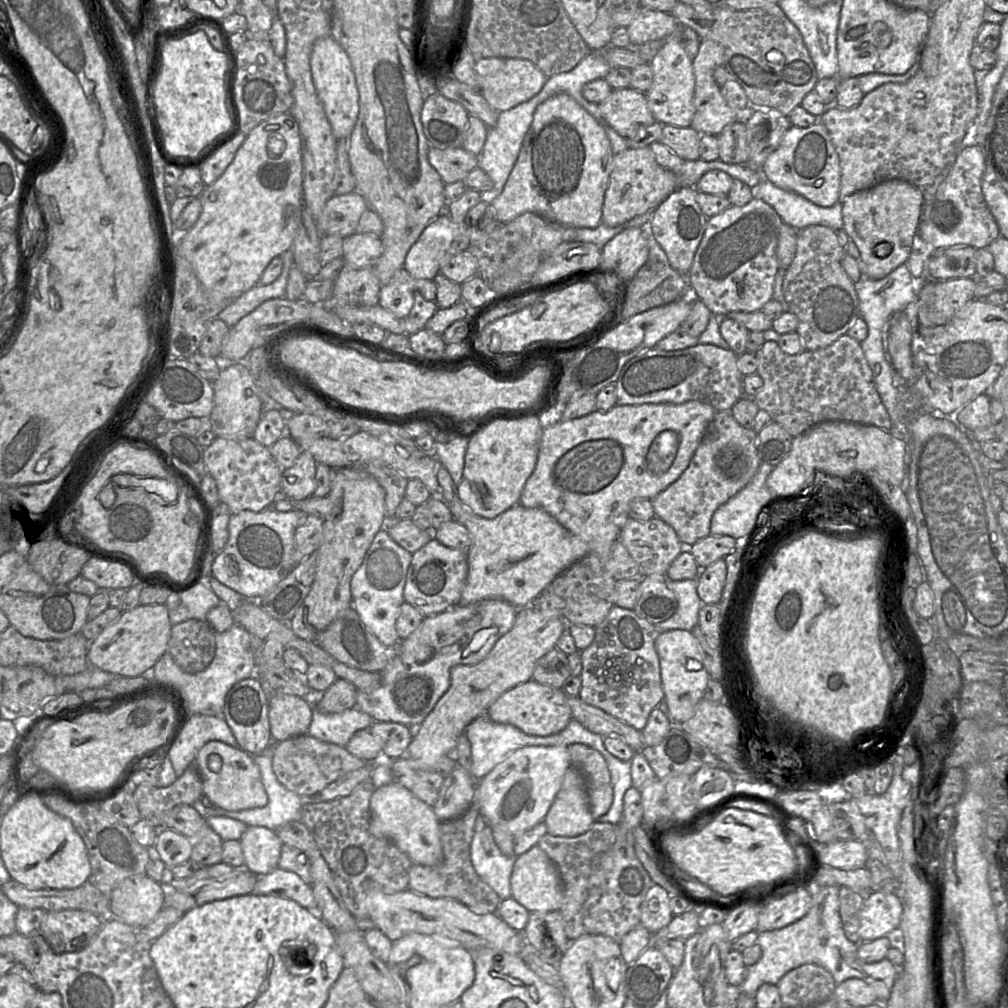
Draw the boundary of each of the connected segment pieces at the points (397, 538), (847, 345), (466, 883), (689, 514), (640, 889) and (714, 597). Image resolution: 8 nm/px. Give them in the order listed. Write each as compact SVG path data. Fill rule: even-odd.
M386 518L384 528L397 544L412 554L433 538L432 530L419 529L411 519L391 521Z
M848 334L840 336L825 348L804 350L795 355L784 353L775 341L765 341L754 354L757 359L756 373L762 378L763 386L752 398L760 409L768 412L773 421L780 424L792 437L823 421L848 421L890 430L890 416L876 389L873 372L861 343Z
M474 801L458 818L441 821L439 834L443 850L443 861L436 866L412 864L409 870L409 889L431 898L450 898L457 900L476 913L496 913L500 904L498 894L476 873L470 859L470 845L474 835L475 821L480 815Z
M731 410L716 412L685 471L675 482L652 499L655 517L670 525L682 543L693 546L710 535L714 512L752 480L762 463L757 449L757 436L758 433L753 429L741 426Z
M631 786L623 797L623 814L616 825L616 841L612 848L601 856L601 861L588 883L588 897L582 907L582 921L587 934L604 935L620 942L635 926L641 923L641 903L647 891L655 884L638 859L634 848L633 829L643 822L643 805L639 789Z
M719 558L697 576L697 593L702 604L717 604L720 601L727 575L724 558Z

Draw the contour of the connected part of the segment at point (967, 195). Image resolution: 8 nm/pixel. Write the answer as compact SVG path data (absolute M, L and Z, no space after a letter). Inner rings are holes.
M969 146L959 152L933 200L923 203L918 235L927 244L935 248L971 246L981 249L988 247L1000 235L982 192L985 168L982 146Z

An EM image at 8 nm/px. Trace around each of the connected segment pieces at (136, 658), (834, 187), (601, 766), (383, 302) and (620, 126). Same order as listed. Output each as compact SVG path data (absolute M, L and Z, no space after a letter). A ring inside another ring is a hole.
M139 604L132 610L122 612L115 622L90 641L88 661L91 665L118 676L140 676L151 669L168 651L171 628L172 624L165 604Z
M819 120L807 128L792 125L784 134L779 147L766 159L761 169L763 178L776 186L796 192L821 207L831 207L839 201L841 188L841 167L837 151L826 126Z
M581 743L568 746L570 761L579 766L587 784L590 810L596 820L606 814L613 802L613 787L607 763L602 754Z
M402 267L388 284L381 286L378 305L393 313L398 319L404 319L414 305L415 291L427 301L436 299L436 286L433 280L414 279Z
M629 87L613 89L599 108L608 124L627 140L633 140L642 129L655 123L645 93Z

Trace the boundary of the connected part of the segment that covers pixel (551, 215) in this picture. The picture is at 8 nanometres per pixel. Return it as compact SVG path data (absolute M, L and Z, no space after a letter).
M555 94L536 107L532 124L503 190L498 195L488 195L493 220L507 223L520 214L533 212L568 227L597 227L602 222L604 196L613 162L611 142L604 128L570 95Z

